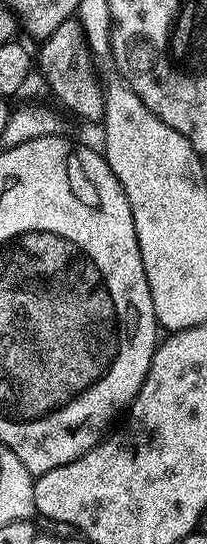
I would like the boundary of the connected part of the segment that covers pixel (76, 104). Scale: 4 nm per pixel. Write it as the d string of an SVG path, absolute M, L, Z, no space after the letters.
M77 18L60 22L50 36L41 41L42 49L36 52L36 68L42 71L50 92L71 112L82 120L105 121L106 94L103 85L94 74L94 62L86 29Z

